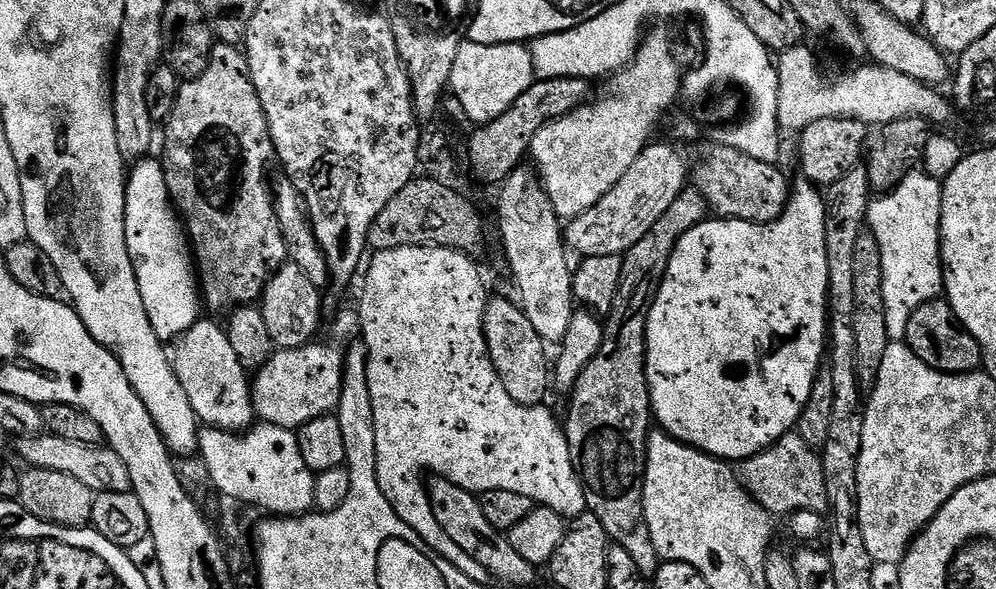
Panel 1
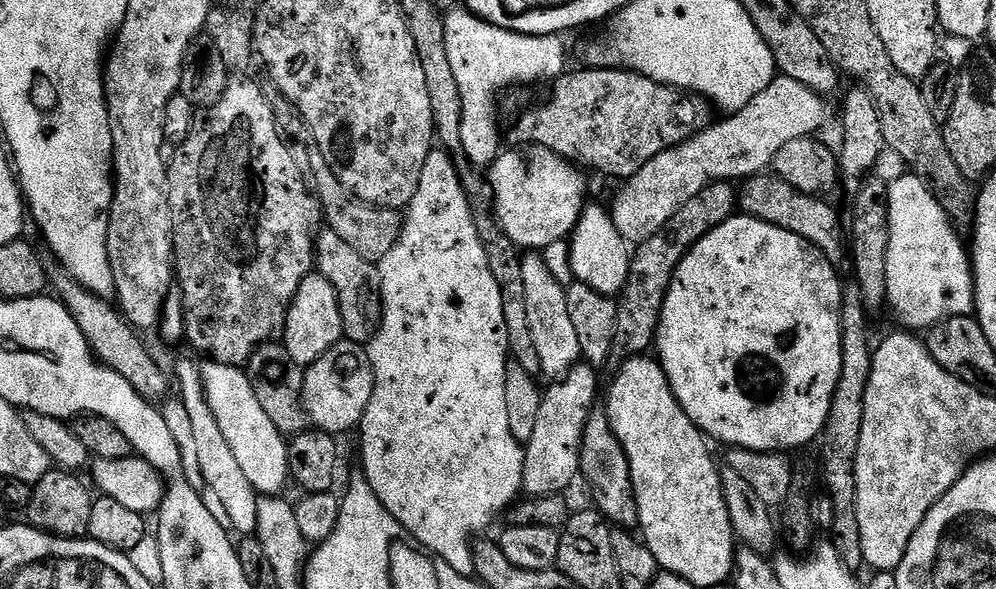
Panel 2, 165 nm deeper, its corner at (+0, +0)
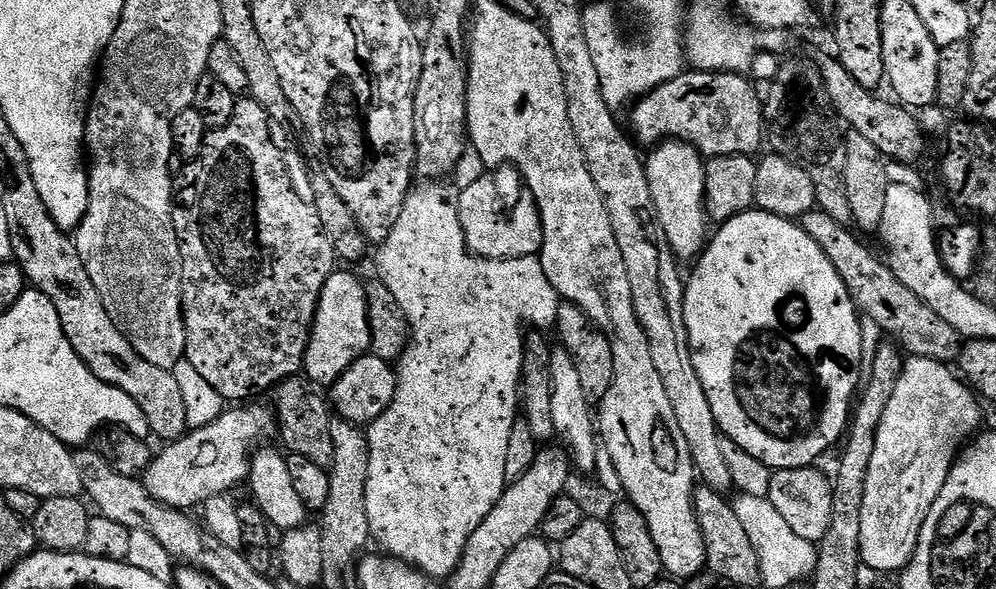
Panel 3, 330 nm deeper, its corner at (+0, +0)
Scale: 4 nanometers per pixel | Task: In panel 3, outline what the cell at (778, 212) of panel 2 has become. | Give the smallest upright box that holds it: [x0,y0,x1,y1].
[798,210,962,365]

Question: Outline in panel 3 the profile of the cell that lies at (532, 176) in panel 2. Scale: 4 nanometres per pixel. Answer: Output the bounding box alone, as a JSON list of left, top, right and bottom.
[456,174,544,261]

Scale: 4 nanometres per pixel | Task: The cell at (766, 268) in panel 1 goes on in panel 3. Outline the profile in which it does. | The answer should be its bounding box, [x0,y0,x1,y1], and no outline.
[684,210,866,469]

